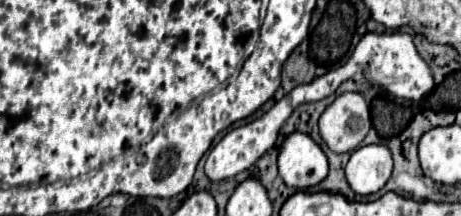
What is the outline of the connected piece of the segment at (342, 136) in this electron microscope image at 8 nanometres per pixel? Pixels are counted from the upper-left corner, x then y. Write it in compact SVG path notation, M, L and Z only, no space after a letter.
M359 92L337 96L319 118L321 138L333 152L351 152L371 128L369 104Z

